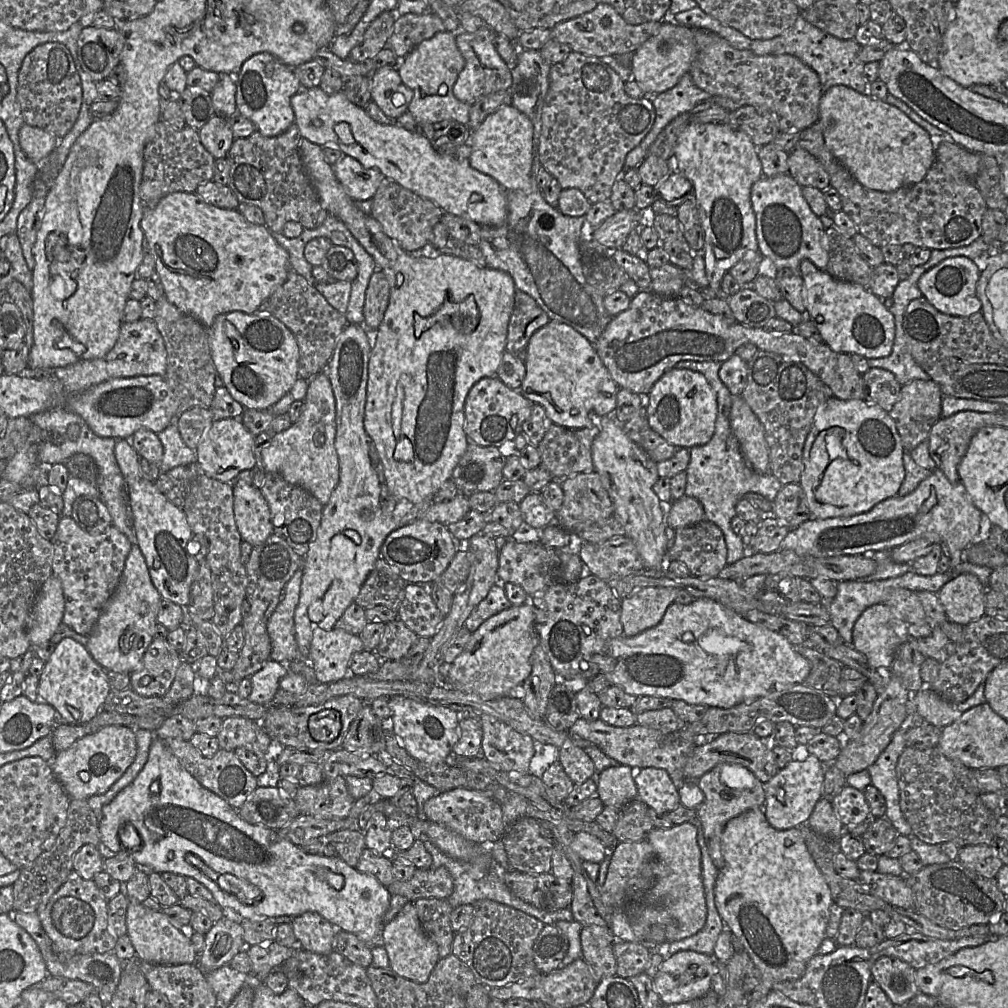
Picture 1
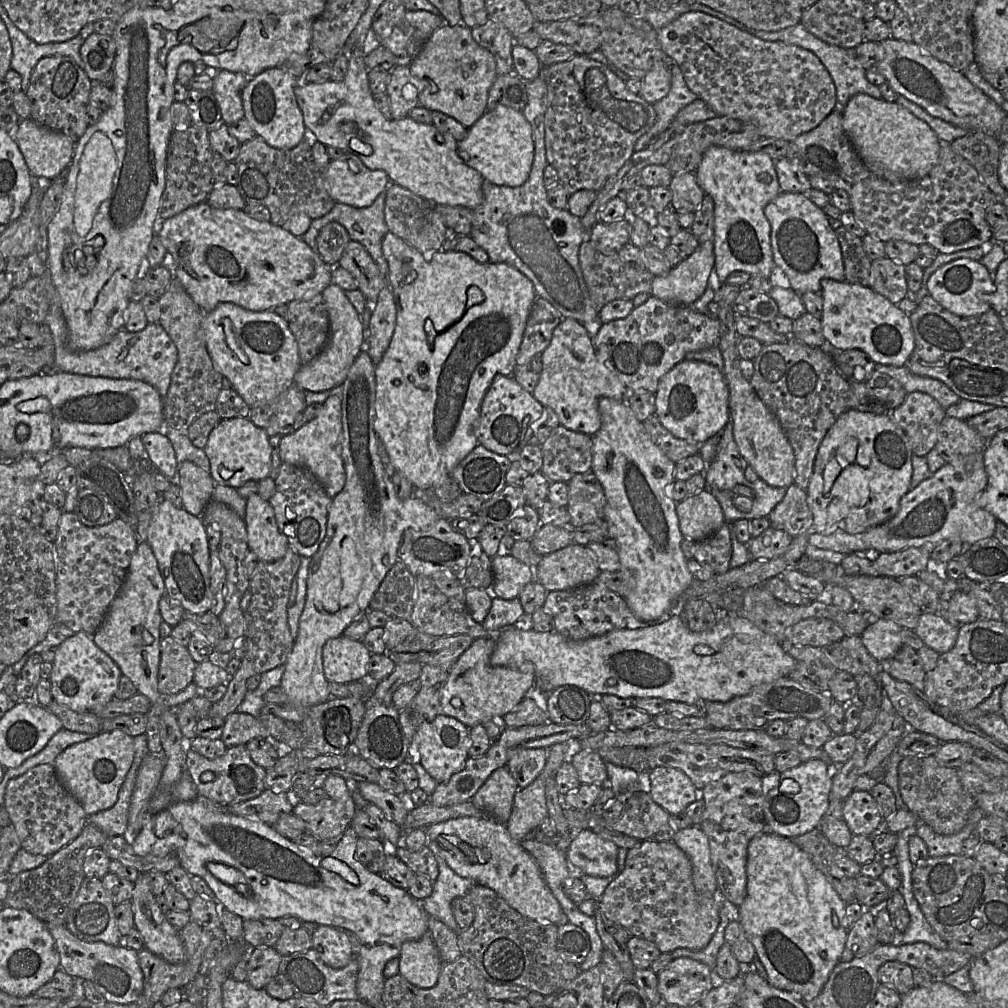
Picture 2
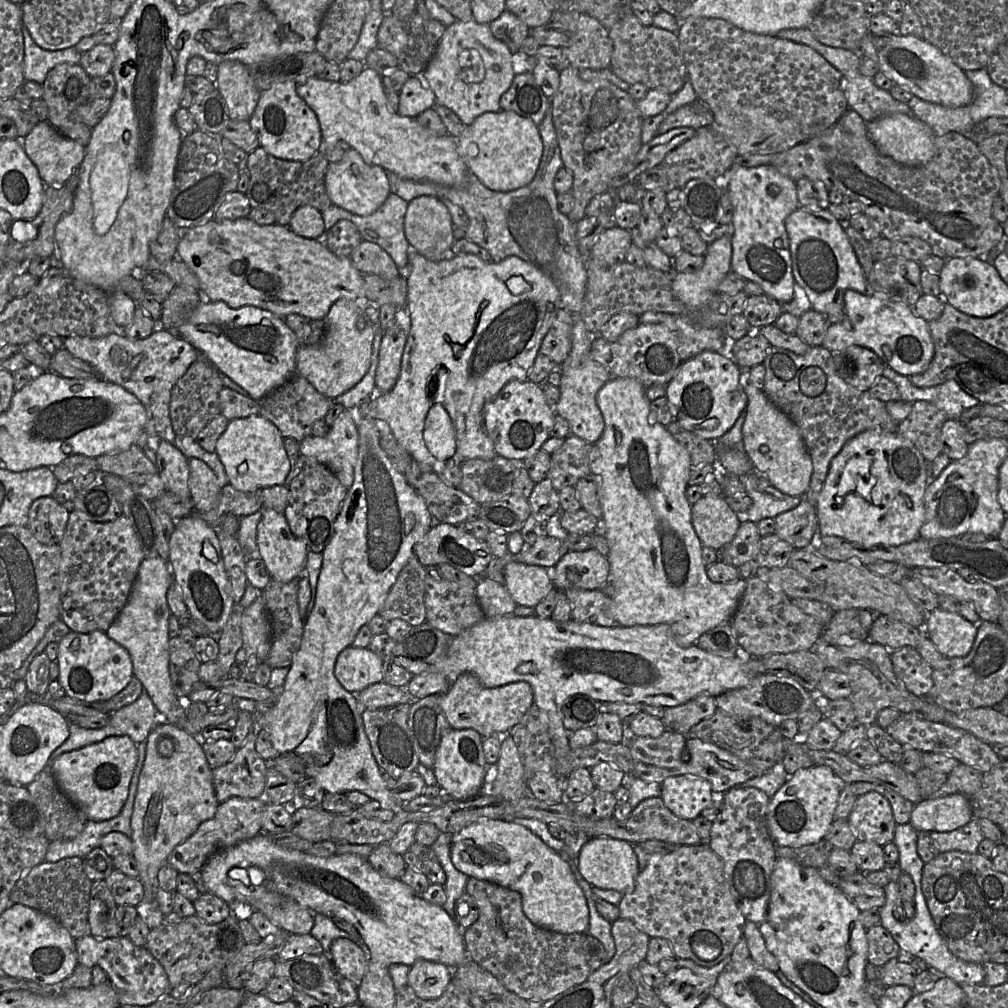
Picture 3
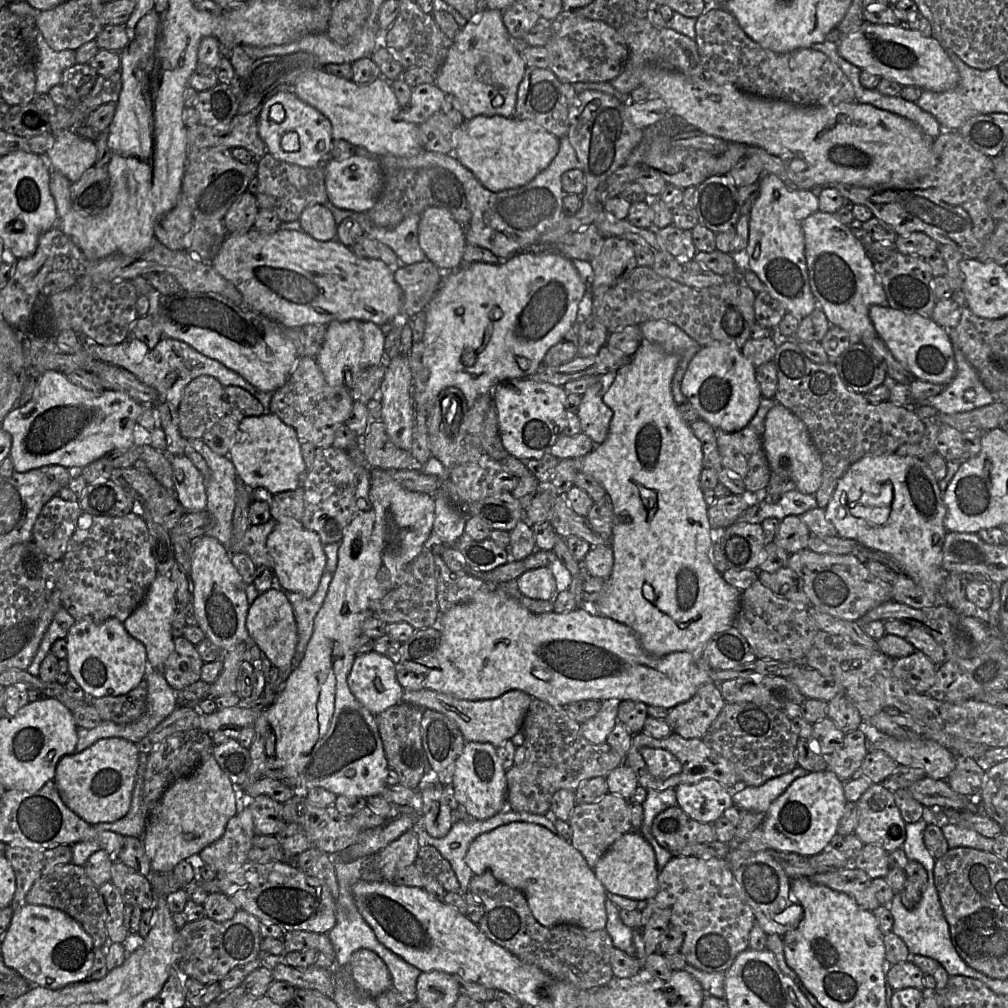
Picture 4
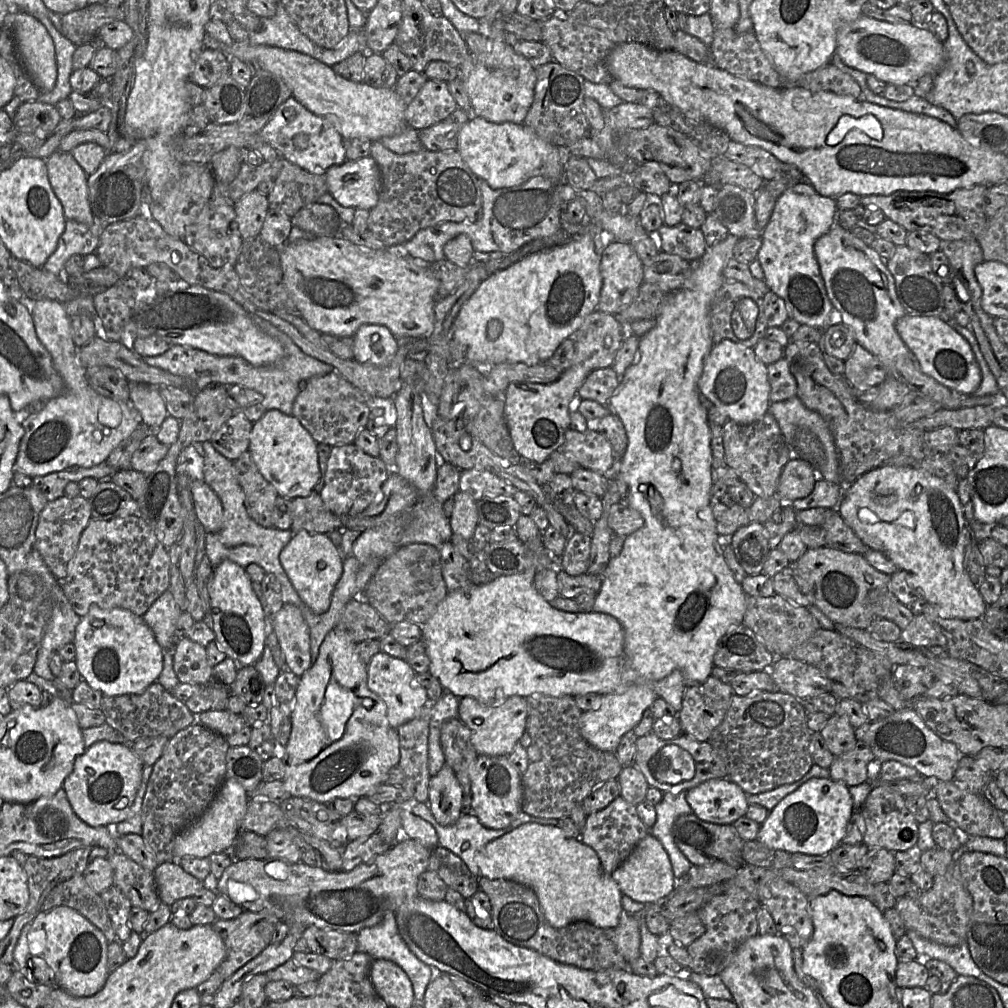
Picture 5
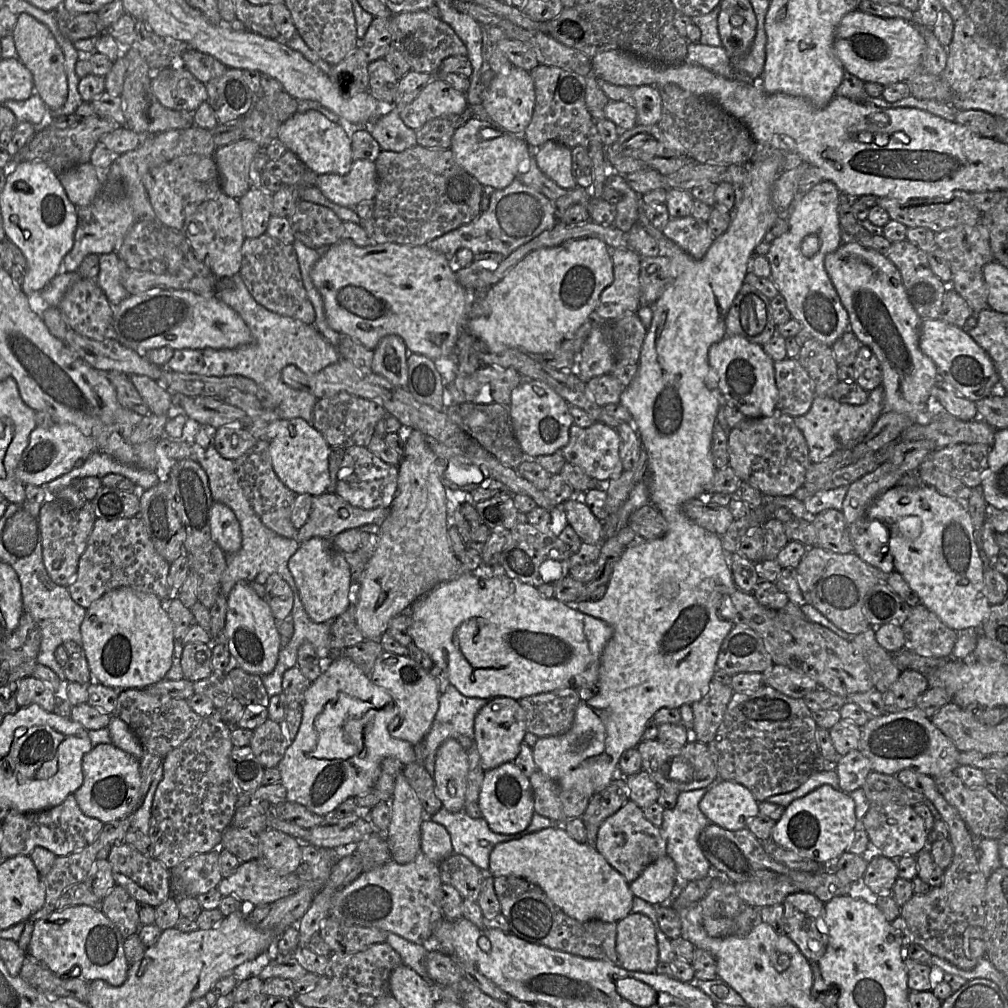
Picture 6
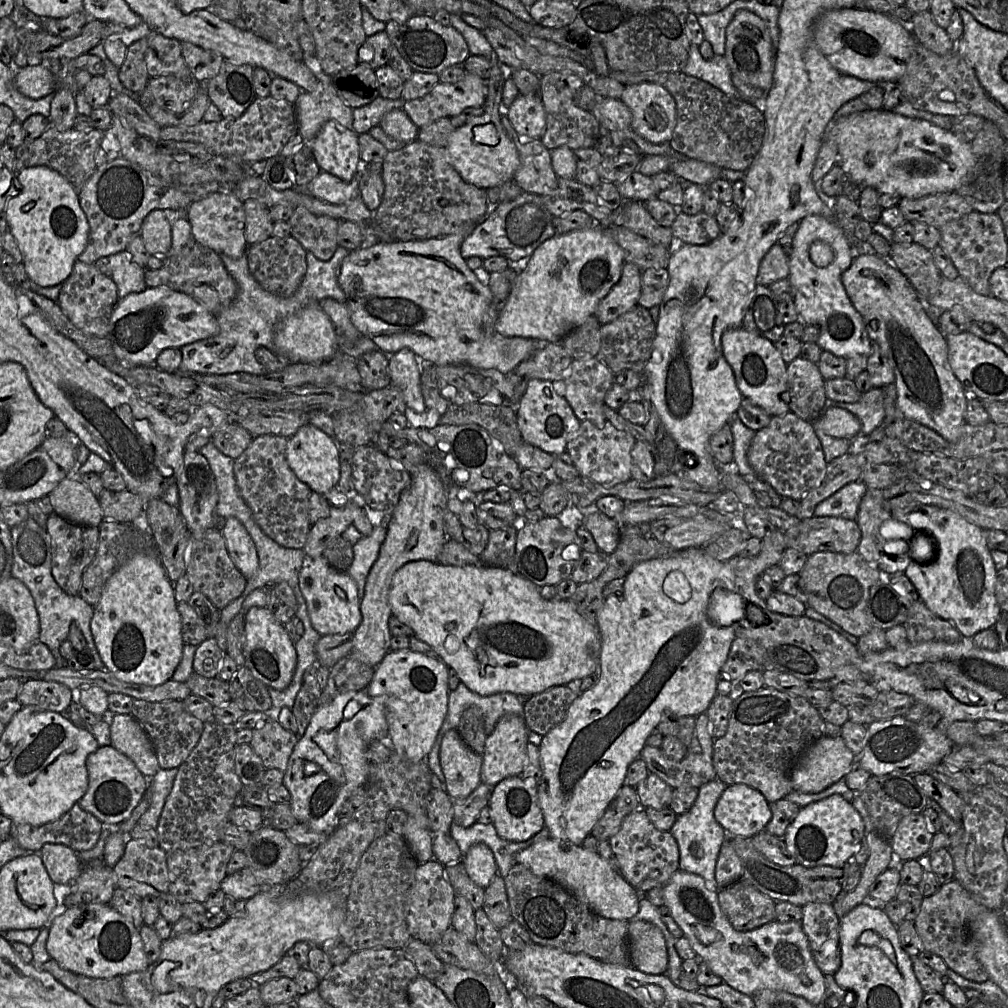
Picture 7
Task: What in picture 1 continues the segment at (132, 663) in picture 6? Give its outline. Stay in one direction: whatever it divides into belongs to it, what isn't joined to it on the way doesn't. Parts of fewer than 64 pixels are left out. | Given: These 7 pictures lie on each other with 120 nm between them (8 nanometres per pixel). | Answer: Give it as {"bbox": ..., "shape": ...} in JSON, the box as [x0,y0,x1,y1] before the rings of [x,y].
{"bbox":[38,638,111,725],"shape":[[[72,638],[62,639],[56,646],[50,659],[45,663],[39,676],[38,693],[43,702],[52,706],[58,716],[58,722],[68,725],[85,724],[93,719],[101,710],[107,695],[111,691],[107,670],[98,664],[85,646]]]}

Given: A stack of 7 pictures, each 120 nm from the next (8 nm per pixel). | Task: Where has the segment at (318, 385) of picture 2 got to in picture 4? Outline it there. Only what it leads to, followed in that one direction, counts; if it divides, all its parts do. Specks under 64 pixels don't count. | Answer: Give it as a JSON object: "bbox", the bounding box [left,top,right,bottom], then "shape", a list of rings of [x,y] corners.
{"bbox":[315,320,385,389],"shape":[[[333,320],[327,324],[324,342],[315,359],[328,384],[348,389],[354,373],[385,361],[385,333],[373,322]]]}

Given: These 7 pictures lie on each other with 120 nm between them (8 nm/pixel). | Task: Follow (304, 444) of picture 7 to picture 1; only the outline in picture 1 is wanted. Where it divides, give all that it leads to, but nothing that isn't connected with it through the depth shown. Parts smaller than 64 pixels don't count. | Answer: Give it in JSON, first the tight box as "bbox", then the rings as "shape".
{"bbox":[195,419,255,483],"shape":[[[215,419],[195,449],[197,454],[196,467],[211,478],[225,483],[233,483],[241,471],[255,468],[254,445],[255,436],[246,429],[241,419]]]}

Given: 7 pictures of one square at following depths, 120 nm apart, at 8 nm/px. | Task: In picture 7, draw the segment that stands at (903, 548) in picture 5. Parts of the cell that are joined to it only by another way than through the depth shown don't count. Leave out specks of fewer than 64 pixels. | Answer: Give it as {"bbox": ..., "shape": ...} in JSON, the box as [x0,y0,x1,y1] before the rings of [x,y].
{"bbox":[891,505,1002,638],"shape":[[[933,505],[896,509],[891,516],[904,532],[926,534],[935,543],[936,561],[919,563],[911,558],[904,571],[930,611],[951,622],[964,638],[993,628],[1002,610],[995,596],[997,569],[985,541],[985,530],[951,510]]]}

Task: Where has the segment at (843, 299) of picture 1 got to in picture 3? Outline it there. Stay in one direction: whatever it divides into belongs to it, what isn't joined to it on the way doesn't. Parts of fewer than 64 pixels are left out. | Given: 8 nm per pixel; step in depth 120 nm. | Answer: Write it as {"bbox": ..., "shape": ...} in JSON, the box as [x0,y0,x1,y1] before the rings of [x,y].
{"bbox":[821,290,935,377],"shape":[[[847,290],[844,294],[845,319],[829,323],[821,346],[837,353],[851,345],[872,350],[886,366],[910,377],[923,373],[929,367],[935,352],[928,322],[917,316],[909,306],[892,302],[886,296]]]}

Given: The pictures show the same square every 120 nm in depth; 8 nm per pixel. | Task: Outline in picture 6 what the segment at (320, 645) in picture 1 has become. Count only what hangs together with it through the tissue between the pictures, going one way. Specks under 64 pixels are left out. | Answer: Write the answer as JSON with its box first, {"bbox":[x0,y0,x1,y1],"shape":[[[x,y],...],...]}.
{"bbox":[370,650,441,745],"shape":[[[385,650],[376,659],[370,679],[388,692],[396,704],[397,713],[388,725],[390,735],[411,745],[422,742],[432,726],[439,707],[441,694],[436,679],[409,655],[398,655]]]}

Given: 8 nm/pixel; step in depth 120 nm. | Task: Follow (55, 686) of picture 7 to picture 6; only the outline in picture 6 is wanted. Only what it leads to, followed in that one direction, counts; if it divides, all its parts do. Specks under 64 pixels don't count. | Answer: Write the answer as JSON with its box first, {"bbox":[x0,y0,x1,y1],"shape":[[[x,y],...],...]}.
{"bbox":[14,677,56,712],"shape":[[[35,677],[22,678],[15,689],[14,697],[19,708],[37,704],[47,712],[53,712],[56,692],[49,684]]]}

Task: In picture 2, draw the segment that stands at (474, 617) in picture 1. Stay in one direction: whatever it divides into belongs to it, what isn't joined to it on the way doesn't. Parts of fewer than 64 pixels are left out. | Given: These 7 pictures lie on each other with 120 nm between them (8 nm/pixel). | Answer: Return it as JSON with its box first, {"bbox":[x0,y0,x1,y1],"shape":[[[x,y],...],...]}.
{"bbox":[482,597,526,633],"shape":[[[494,597],[482,625],[490,633],[498,633],[507,627],[519,626],[525,622],[526,616],[518,598],[506,600]]]}

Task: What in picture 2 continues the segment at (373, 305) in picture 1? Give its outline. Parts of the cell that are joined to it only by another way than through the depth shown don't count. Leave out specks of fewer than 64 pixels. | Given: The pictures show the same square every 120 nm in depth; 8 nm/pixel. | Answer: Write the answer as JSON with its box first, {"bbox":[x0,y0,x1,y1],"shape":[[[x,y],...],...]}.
{"bbox":[368,286,397,366],"shape":[[[390,286],[384,287],[375,302],[369,322],[368,354],[376,366],[388,349],[396,325],[397,308]]]}

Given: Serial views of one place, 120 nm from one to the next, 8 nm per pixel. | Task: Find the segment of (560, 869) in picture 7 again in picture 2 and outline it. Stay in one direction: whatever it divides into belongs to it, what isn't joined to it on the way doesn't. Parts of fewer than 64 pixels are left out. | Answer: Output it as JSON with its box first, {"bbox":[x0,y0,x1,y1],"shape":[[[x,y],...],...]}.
{"bbox":[424,817,568,925],"shape":[[[459,817],[424,828],[428,841],[434,841],[439,855],[458,875],[494,890],[523,916],[556,925],[568,923],[560,903],[547,885],[536,860],[514,840],[505,824],[490,817]]]}

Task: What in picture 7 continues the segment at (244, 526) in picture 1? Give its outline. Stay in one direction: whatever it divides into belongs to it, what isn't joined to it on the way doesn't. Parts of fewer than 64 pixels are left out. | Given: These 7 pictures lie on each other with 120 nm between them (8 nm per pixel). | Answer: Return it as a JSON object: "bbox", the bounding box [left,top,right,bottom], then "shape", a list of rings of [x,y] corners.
{"bbox":[299,557,362,635],"shape":[[[323,557],[304,559],[299,572],[299,586],[307,603],[314,629],[321,635],[354,633],[362,620],[358,589],[348,572],[334,569]]]}

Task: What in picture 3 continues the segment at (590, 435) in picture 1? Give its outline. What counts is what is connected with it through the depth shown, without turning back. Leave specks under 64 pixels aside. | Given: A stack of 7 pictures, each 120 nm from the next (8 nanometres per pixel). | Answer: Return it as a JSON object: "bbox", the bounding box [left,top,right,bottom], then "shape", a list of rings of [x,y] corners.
{"bbox":[547,434,593,491],"shape":[[[571,434],[564,439],[559,449],[550,455],[551,466],[547,479],[556,491],[574,486],[579,478],[590,474],[593,445]]]}

